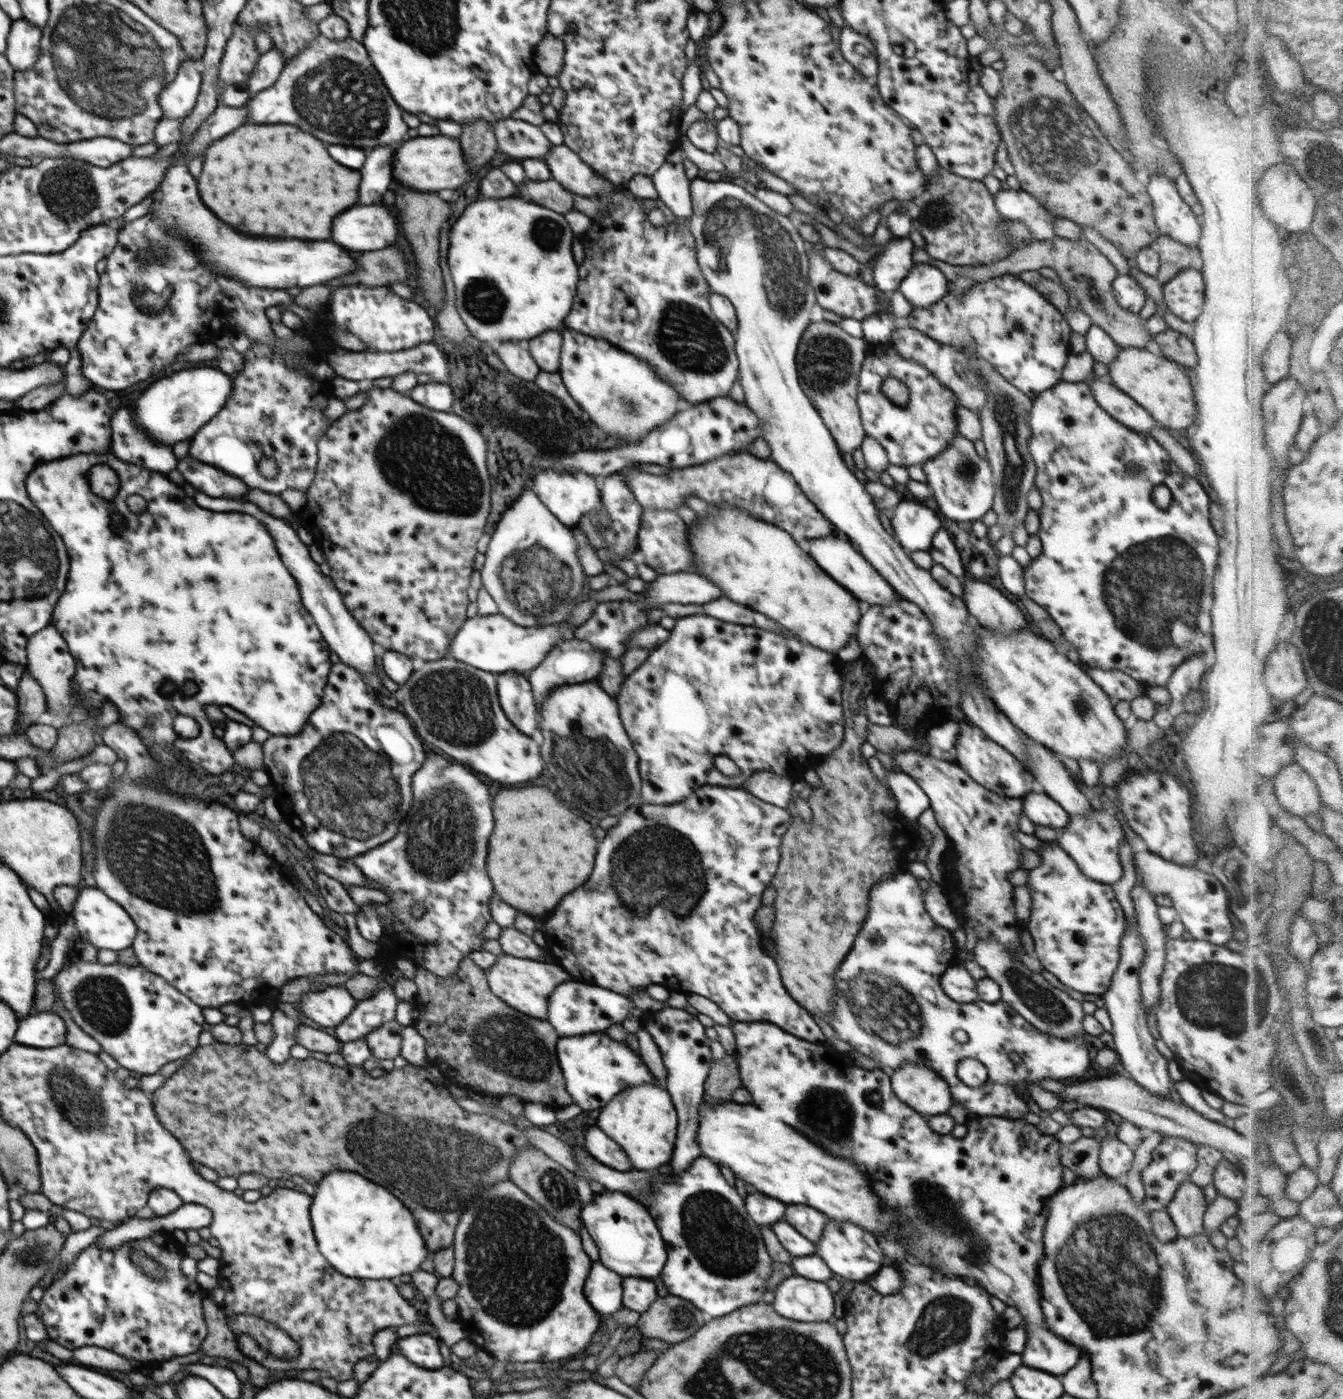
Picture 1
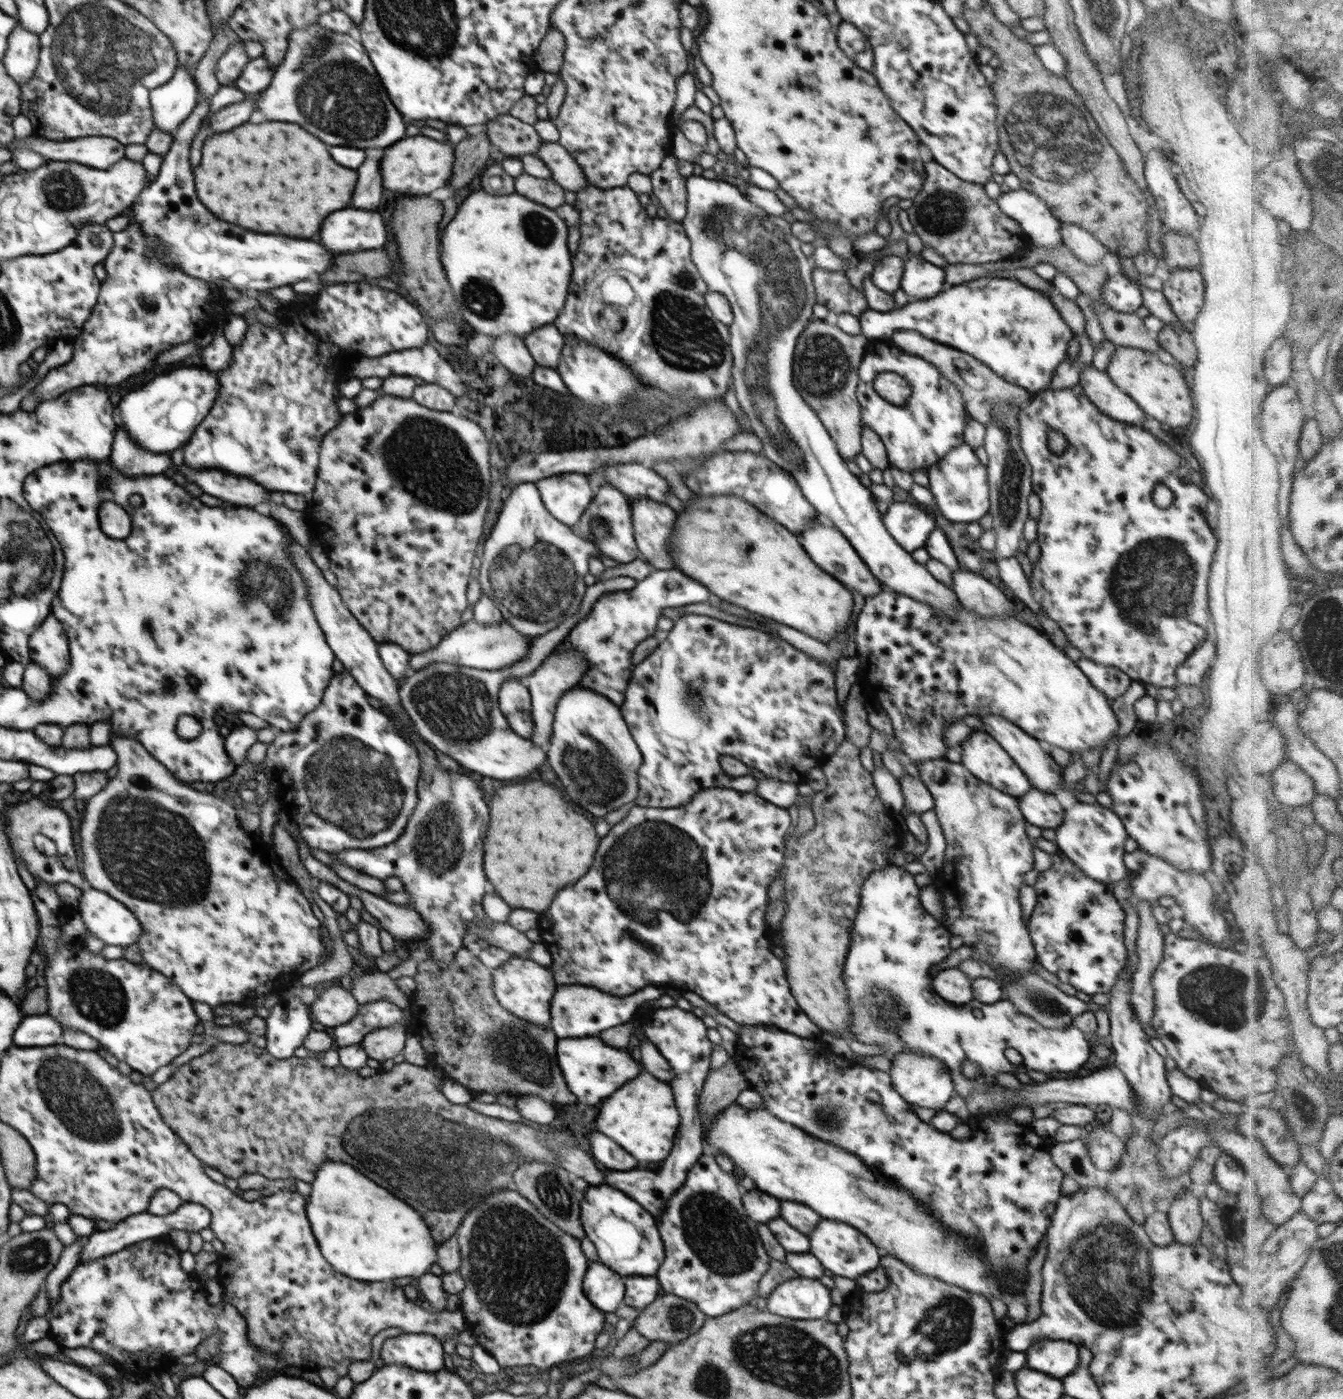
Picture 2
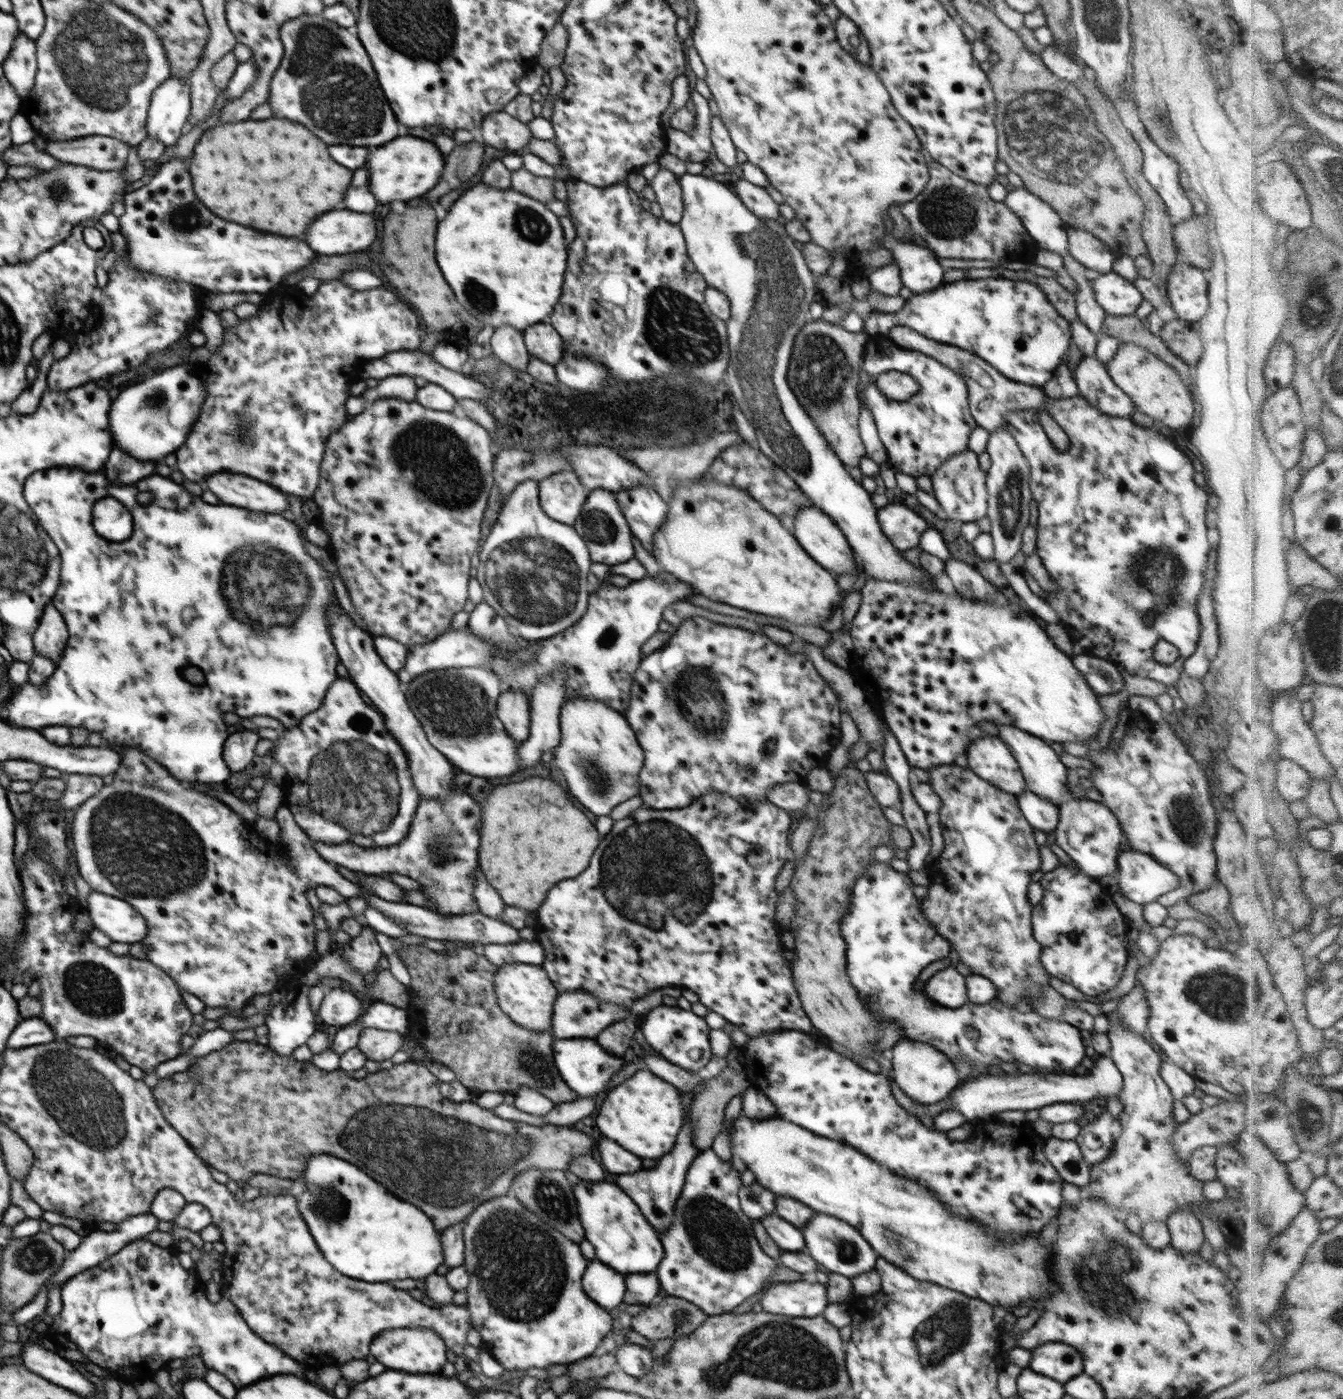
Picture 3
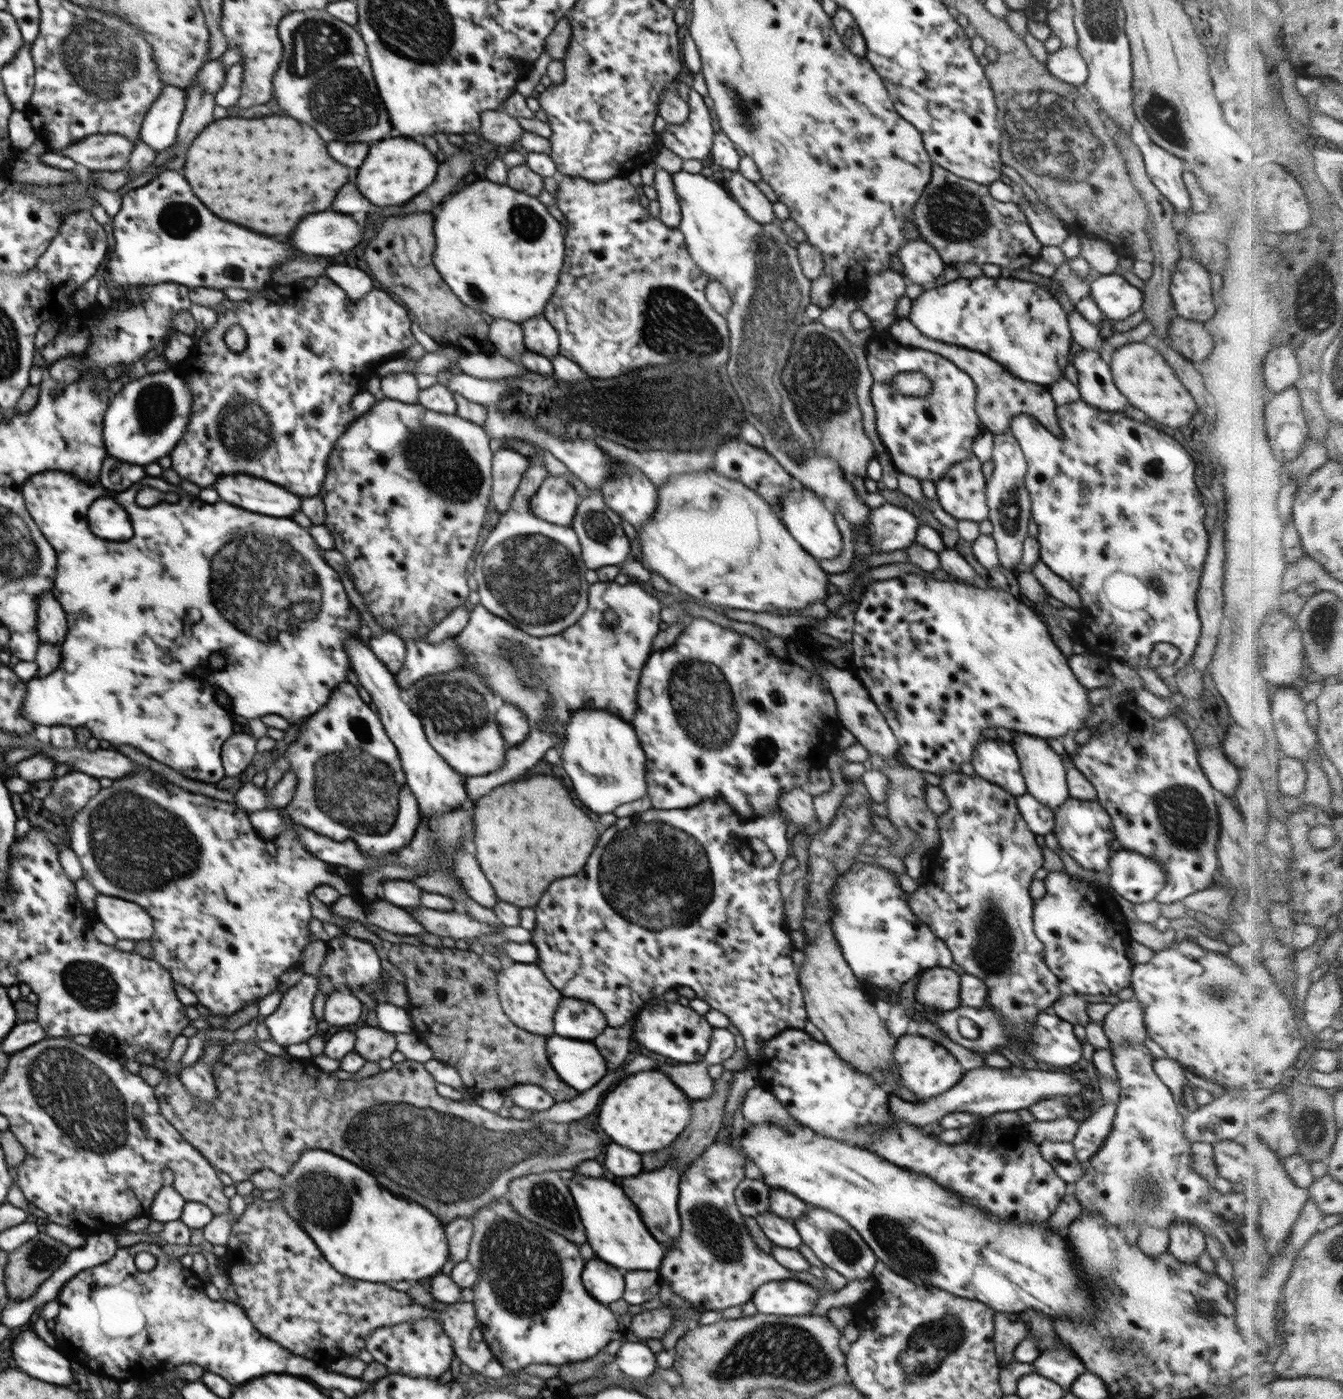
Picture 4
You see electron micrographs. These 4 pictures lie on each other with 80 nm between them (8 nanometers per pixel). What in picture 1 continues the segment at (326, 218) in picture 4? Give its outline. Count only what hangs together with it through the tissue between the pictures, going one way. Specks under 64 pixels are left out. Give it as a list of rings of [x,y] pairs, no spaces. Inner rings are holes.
[[[384,205],[354,206],[334,220],[332,242],[351,252],[366,252],[394,246],[399,222]]]

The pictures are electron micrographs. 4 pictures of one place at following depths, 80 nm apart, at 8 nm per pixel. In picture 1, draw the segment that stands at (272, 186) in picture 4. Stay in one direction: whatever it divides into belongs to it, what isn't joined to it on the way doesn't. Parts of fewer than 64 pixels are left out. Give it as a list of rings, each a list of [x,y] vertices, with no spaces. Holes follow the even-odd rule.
[[[244,124],[222,140],[214,142],[204,156],[204,170],[197,178],[199,195],[220,220],[238,232],[252,236],[300,238],[300,240],[328,240],[332,234],[332,220],[358,202],[360,172],[334,162],[322,140],[302,132],[290,124]]]

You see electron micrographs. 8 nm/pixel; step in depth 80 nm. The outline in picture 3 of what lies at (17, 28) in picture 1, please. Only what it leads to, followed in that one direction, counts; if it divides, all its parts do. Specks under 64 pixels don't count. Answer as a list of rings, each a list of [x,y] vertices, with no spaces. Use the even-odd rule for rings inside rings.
[[[22,33],[14,40],[14,48],[9,58],[1,65],[5,76],[14,88],[20,100],[24,100],[32,92],[37,73],[36,44]]]

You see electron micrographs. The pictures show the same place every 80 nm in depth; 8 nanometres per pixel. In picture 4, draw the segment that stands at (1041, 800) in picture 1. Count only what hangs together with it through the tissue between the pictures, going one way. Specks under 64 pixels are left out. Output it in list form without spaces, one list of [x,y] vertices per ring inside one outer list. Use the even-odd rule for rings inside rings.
[[[1024,793],[1017,797],[1018,812],[1035,835],[1046,835],[1055,827],[1055,811],[1045,807],[1034,796]]]

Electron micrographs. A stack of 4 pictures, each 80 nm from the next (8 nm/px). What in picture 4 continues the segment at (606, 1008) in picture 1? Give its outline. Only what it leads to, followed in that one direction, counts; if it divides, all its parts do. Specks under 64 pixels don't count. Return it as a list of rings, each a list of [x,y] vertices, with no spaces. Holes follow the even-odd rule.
[[[563,997],[554,1016],[554,1035],[593,1042],[609,1024],[590,1002]]]

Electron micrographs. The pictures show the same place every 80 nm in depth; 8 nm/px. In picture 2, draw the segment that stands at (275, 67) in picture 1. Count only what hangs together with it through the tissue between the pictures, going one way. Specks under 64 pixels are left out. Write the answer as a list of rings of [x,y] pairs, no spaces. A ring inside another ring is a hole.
[[[256,58],[250,60],[243,68],[238,81],[234,82],[234,88],[244,92],[247,96],[254,93],[262,93],[274,76],[275,68],[270,66],[266,58]]]

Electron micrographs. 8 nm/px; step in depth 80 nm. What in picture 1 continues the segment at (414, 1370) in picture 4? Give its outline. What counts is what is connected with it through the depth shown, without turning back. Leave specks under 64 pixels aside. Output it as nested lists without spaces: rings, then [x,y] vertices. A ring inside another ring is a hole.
[[[422,1333],[398,1337],[391,1347],[391,1353],[403,1354],[408,1360],[425,1369],[437,1371],[444,1367],[438,1337],[434,1334]]]

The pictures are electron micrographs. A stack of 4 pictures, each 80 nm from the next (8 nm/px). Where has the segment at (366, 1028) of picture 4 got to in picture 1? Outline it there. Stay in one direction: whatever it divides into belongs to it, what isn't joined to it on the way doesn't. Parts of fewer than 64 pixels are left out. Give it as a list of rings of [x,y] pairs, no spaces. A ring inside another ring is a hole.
[[[394,1019],[369,1032],[364,1040],[368,1048],[370,1048],[372,1056],[380,1060],[393,1061],[401,1056],[402,1030],[404,1030],[404,1027]]]

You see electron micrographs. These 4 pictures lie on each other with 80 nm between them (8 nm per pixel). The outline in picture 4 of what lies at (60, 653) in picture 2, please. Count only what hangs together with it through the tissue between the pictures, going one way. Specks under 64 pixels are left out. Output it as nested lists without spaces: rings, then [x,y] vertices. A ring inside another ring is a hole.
[[[52,590],[43,592],[38,598],[37,631],[40,643],[60,645],[68,633],[66,613]]]

